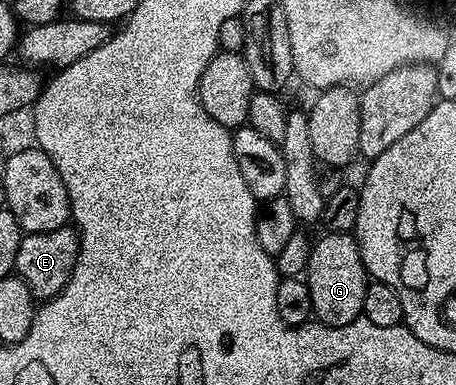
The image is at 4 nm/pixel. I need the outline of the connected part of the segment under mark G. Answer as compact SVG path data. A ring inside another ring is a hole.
M328 231L320 240L312 243L306 282L310 289L313 316L325 327L350 325L361 318L370 276L364 270L360 247L349 232Z

